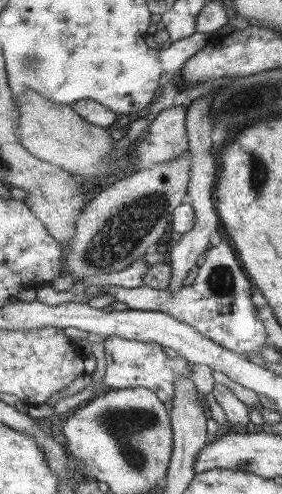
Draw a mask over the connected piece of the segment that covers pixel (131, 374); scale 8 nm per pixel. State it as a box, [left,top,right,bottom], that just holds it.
[103,335,190,402]

